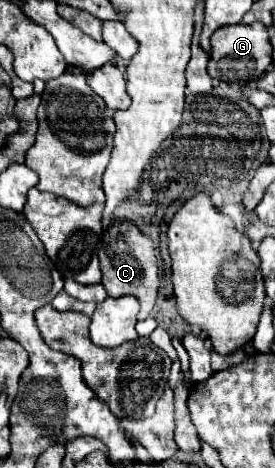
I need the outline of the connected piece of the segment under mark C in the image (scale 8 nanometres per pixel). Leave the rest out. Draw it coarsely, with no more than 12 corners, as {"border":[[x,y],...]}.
{"border":[[134,224],[104,234],[102,286],[134,296],[146,320],[158,292],[154,246]]}

